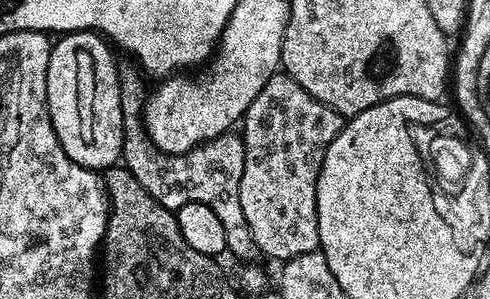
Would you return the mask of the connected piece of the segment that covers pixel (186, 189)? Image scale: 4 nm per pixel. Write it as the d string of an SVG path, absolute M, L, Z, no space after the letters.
M128 62L120 65L117 77L121 85L119 86L119 98L123 106L123 130L125 131L125 141L121 147L121 160L124 167L139 178L139 186L155 198L165 208L179 209L187 202L203 202L215 210L219 222L223 222L223 234L227 234L227 252L242 262L257 262L262 259L259 246L255 246L255 238L251 238L251 226L247 226L247 218L243 218L243 206L239 206L239 182L243 178L243 162L245 161L245 141L240 135L236 136L236 131L230 130L224 132L222 136L216 136L214 140L207 141L206 144L199 145L198 148L192 148L189 152L184 152L182 156L172 156L166 152L161 152L149 140L145 132L145 125L142 116L145 110L145 101L147 91L145 92L146 81L143 79L143 73L136 63Z

